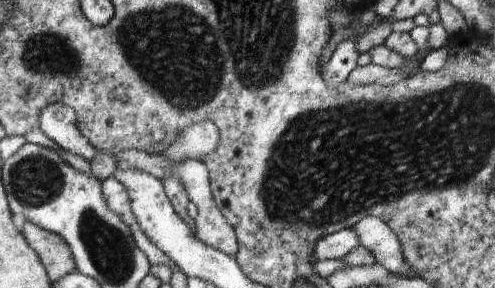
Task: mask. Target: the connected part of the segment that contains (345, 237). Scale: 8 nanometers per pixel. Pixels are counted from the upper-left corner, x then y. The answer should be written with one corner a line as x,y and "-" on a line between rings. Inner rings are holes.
345,228
317,239
313,257
317,261
341,260
347,257
357,245
359,245
359,239
355,235
354,228

